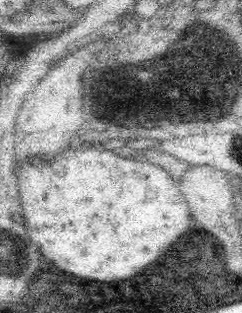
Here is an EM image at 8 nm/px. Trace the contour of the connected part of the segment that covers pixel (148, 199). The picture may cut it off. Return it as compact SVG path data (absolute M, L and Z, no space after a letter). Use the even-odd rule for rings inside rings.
M81 144L81 152L77 150L65 150L59 152L53 160L29 160L21 164L19 170L19 192L21 192L21 202L23 202L23 216L25 216L25 226L27 226L27 235L37 244L39 252L53 262L57 268L79 276L83 280L89 282L119 282L119 280L127 280L133 274L143 272L143 268L155 264L155 260L159 260L159 252L167 252L167 248L171 248L171 244L175 244L175 240L187 236L189 228L191 228L191 217L187 212L187 202L183 200L183 196L179 196L178 184L175 184L172 176L169 176L165 169L153 164L145 164L145 162L137 162L137 160L129 160L129 158L121 158L113 150L101 148L96 144Z

